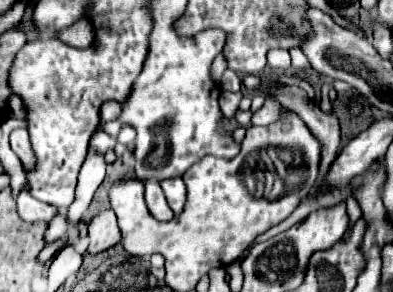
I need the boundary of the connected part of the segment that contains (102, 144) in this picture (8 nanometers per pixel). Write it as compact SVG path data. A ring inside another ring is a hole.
M98 132L98 134L92 138L90 146L94 146L94 148L100 150L100 152L106 152L106 150L114 149L116 143L116 138L112 138L110 134L106 134L106 132Z

